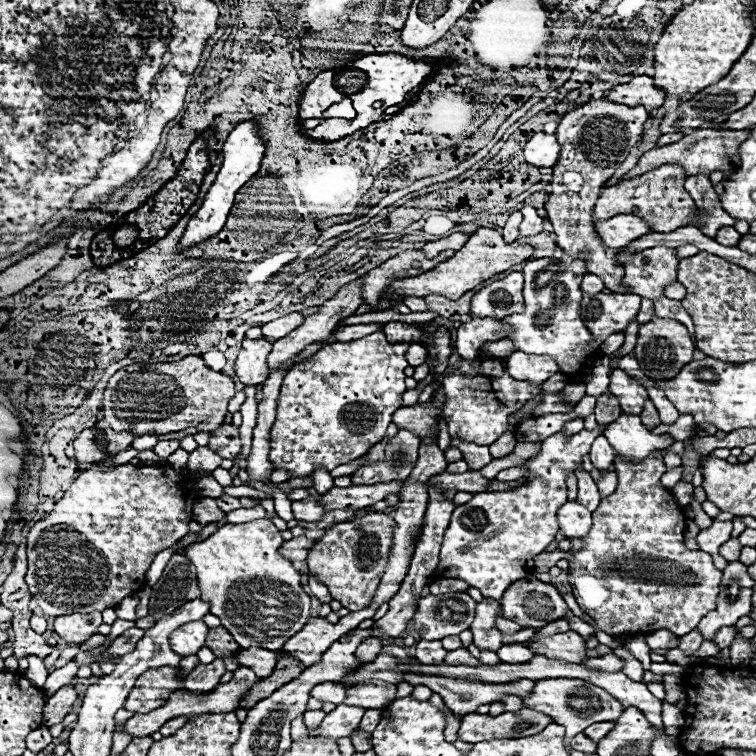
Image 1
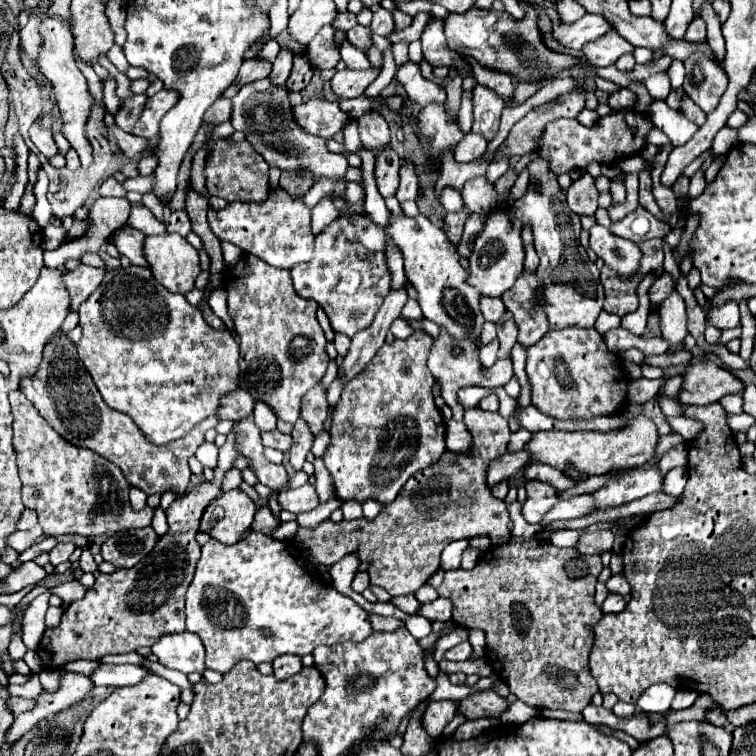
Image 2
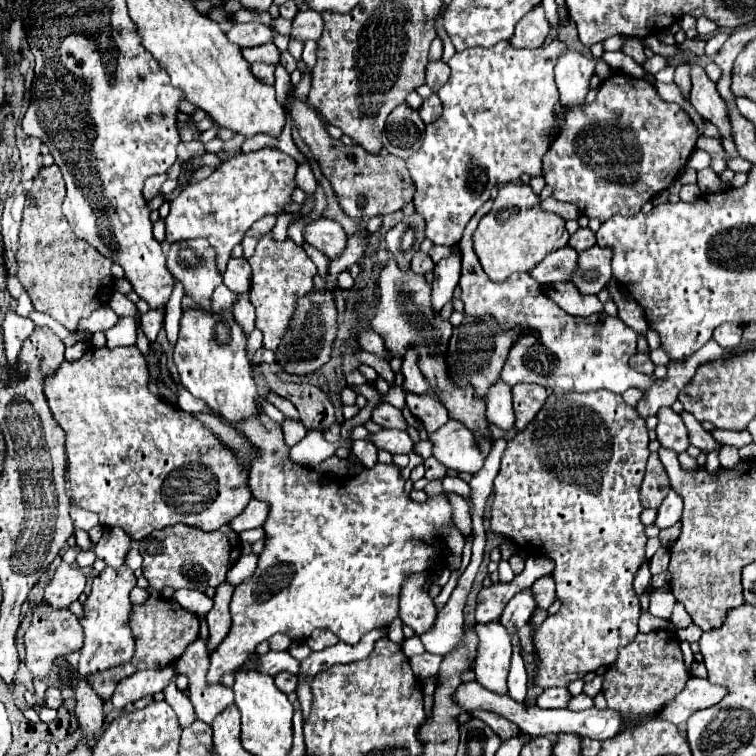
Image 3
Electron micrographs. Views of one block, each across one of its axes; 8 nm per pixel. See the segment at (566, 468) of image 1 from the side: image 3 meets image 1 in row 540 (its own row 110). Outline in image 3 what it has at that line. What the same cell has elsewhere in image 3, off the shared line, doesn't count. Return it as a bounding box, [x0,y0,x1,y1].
[406,40,566,246]

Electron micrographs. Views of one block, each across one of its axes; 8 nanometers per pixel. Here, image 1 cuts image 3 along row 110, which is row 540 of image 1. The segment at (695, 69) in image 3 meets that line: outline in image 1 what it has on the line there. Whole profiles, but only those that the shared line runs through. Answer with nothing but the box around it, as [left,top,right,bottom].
[696,522,732,571]

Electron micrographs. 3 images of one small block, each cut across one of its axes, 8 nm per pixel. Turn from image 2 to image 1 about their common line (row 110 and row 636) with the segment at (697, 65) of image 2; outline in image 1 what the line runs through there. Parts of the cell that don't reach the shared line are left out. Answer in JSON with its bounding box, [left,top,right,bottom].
[698,560,754,640]

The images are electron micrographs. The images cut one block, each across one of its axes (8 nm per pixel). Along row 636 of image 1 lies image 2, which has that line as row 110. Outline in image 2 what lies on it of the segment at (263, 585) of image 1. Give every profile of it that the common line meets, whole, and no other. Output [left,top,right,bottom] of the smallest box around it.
[232,78,348,178]

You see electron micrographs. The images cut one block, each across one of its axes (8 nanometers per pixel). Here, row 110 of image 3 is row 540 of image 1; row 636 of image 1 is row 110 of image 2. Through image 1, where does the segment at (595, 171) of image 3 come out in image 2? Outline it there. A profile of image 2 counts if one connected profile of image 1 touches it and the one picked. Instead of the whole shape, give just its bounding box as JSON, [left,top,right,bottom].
[540,110,652,174]

